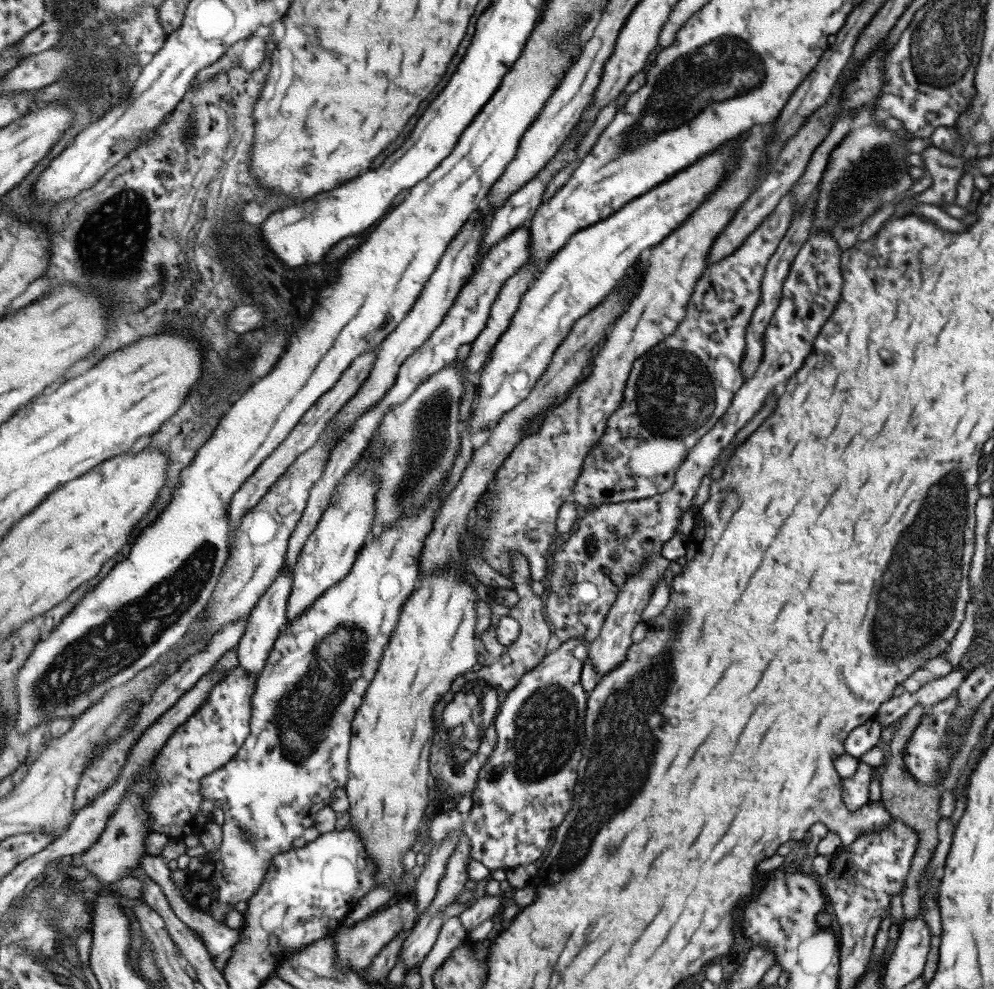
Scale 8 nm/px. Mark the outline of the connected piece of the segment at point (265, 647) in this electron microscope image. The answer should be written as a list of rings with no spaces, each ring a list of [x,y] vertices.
[[[287,571],[280,572],[276,582],[272,583],[272,586],[269,587],[269,590],[260,598],[257,606],[253,609],[245,634],[237,647],[240,666],[245,667],[249,672],[261,674],[279,635],[282,633],[282,629],[287,626],[289,620],[288,600],[293,585],[292,576]]]

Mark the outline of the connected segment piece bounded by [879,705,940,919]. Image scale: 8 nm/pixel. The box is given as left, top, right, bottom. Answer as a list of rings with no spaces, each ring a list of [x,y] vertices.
[[[920,705],[912,706],[901,718],[897,728],[892,732],[888,742],[891,751],[891,758],[883,766],[883,773],[880,775],[880,800],[884,804],[886,811],[901,824],[911,827],[917,834],[917,847],[911,859],[911,865],[905,877],[905,888],[902,890],[901,906],[902,915],[905,919],[915,916],[920,910],[919,880],[921,873],[925,870],[927,862],[931,859],[931,854],[938,842],[936,826],[939,821],[939,801],[940,790],[938,787],[925,786],[915,780],[904,767],[902,752],[905,741],[909,738],[913,729],[917,726],[920,716],[923,715],[923,708]]]

